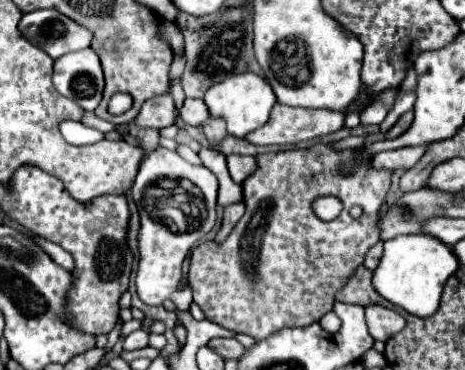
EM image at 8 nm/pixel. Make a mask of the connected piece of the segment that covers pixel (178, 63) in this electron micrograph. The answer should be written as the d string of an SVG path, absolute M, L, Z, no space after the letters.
M174 57L172 64L171 64L170 73L169 73L170 88L172 86L174 79L180 78L182 76L184 72L184 68L185 68L185 63L186 63L186 60L184 57L181 57L181 58Z

